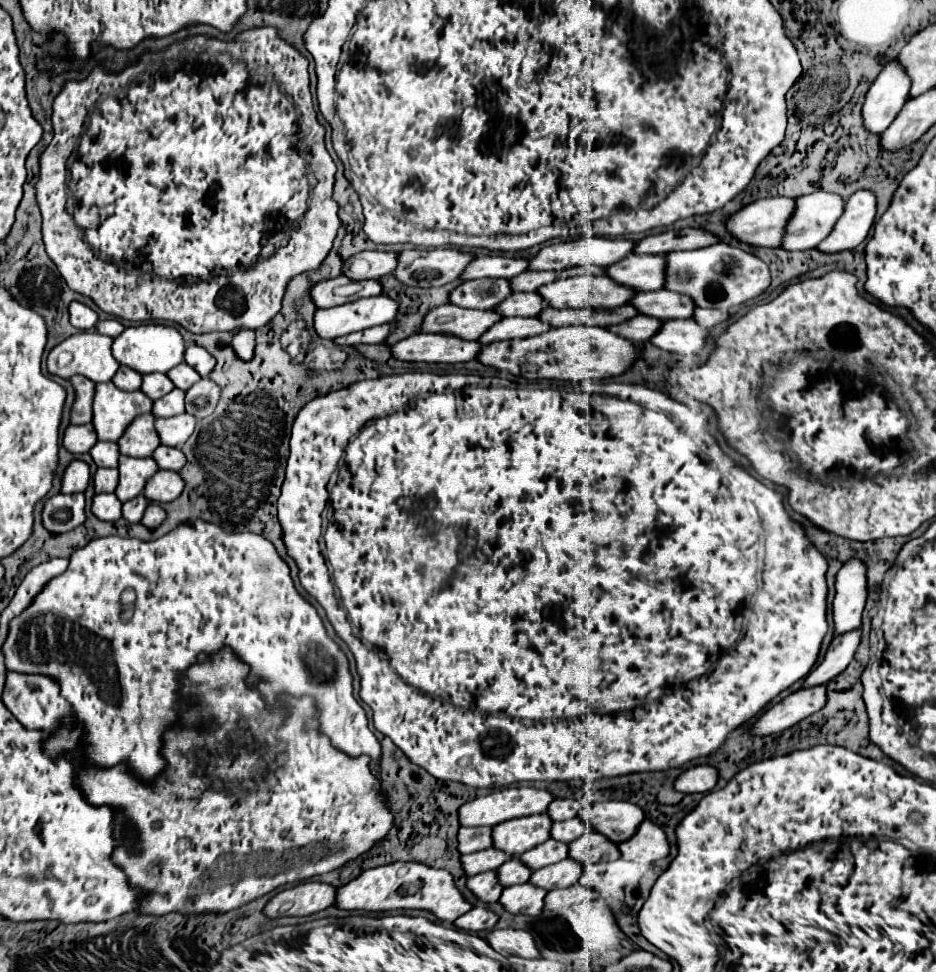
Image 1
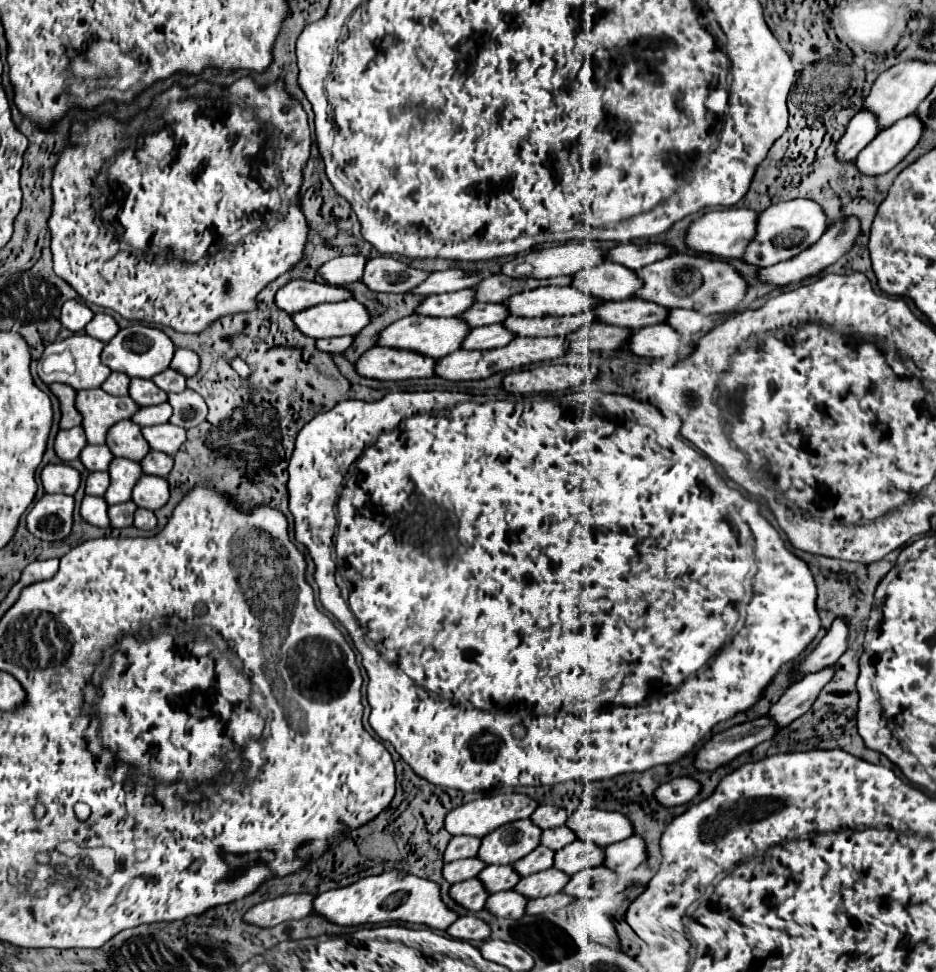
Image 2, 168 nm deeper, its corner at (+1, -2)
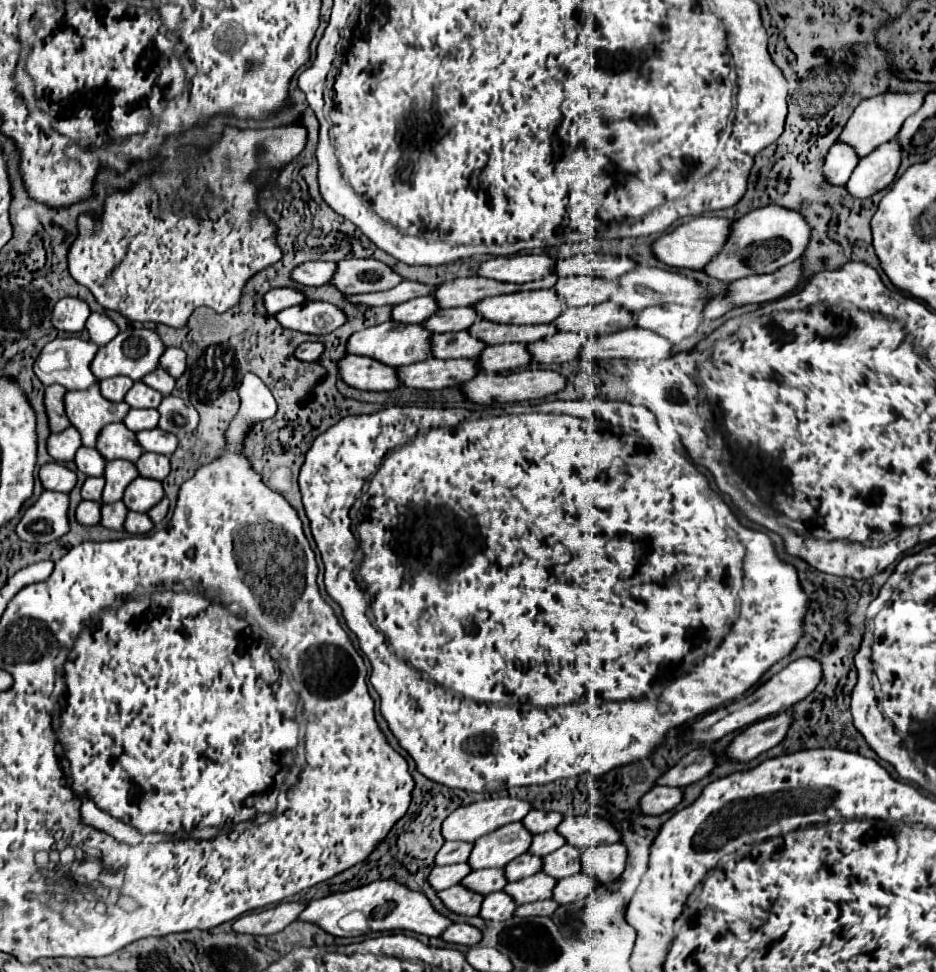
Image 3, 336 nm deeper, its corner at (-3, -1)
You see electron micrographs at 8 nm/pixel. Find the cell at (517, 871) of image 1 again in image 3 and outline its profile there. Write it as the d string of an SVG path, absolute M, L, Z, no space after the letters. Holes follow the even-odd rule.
M486 868L486 870L472 870L460 884L464 884L472 892L486 896L490 892L502 890L506 886L506 878L504 878L504 870Z

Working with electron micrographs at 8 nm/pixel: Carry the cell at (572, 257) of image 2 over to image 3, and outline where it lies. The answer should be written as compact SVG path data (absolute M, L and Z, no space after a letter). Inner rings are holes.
M516 254L510 258L498 256L480 262L476 276L498 280L498 282L524 284L524 282L544 278L546 274L552 272L552 266L554 260L548 256L536 256L536 254Z

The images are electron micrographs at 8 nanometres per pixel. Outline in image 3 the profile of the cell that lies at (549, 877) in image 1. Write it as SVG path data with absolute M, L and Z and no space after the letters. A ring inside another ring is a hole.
M538 872L530 878L522 878L518 882L510 882L506 884L506 894L512 896L512 900L520 906L520 904L528 904L528 902L538 902L538 900L548 900L552 898L552 888L556 886L556 880L546 876L544 872Z

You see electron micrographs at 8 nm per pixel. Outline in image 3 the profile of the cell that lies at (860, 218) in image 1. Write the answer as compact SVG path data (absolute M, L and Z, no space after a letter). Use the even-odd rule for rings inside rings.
M796 260L772 274L748 276L748 278L730 282L724 296L712 298L704 306L704 314L708 318L720 318L732 308L776 300L800 284L800 274L802 274L802 262Z

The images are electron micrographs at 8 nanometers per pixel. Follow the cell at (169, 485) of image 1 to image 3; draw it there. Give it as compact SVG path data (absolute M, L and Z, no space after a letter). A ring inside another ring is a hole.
M138 476L128 488L122 498L128 510L132 512L148 512L152 506L156 506L164 498L164 488L162 482L142 478Z

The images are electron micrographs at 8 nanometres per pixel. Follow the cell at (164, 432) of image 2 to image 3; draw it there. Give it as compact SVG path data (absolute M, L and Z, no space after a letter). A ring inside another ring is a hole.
M160 428L142 430L136 434L136 438L144 452L156 452L156 454L164 454L164 456L170 456L178 446L178 438Z

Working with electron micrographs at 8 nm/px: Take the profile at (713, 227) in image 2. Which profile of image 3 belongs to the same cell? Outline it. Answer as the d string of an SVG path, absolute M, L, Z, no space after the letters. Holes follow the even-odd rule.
M700 216L694 218L682 226L678 226L676 230L662 234L660 238L656 238L652 242L652 254L656 260L660 260L662 264L670 266L670 268L690 268L690 270L700 270L704 268L710 258L714 254L718 254L722 250L722 246L728 240L730 234L730 222L728 218L708 218L708 216Z

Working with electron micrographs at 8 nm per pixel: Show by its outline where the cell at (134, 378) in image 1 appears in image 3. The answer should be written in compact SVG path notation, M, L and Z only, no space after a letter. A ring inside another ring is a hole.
M114 376L114 378L106 378L100 382L100 392L106 400L110 402L122 402L126 392L132 388L132 380L130 378L122 378L122 376Z

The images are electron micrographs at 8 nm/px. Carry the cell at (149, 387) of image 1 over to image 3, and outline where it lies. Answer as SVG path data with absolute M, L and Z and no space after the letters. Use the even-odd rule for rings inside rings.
M134 382L134 386L128 390L124 402L130 408L158 408L162 402L162 394L148 388L142 382Z

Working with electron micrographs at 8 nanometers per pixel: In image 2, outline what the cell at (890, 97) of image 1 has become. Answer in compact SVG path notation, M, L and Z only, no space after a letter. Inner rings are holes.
M860 109L848 123L848 129L844 137L838 143L836 155L840 161L852 161L858 157L858 153L878 135L880 125L872 111Z

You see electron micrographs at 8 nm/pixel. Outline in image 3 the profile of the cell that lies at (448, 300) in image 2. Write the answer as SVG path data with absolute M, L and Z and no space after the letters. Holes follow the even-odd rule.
M422 296L422 298L414 298L410 302L396 304L392 308L390 320L402 322L402 324L420 324L426 318L430 318L436 310L438 310L436 300L432 296Z

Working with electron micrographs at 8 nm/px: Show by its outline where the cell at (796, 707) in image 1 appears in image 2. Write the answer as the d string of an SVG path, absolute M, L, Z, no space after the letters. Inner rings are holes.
M762 715L754 721L746 721L740 725L730 727L728 731L722 731L714 735L696 755L694 765L702 771L712 771L720 765L726 765L740 753L746 753L760 745L766 739L772 739L780 727L770 719L770 715Z

